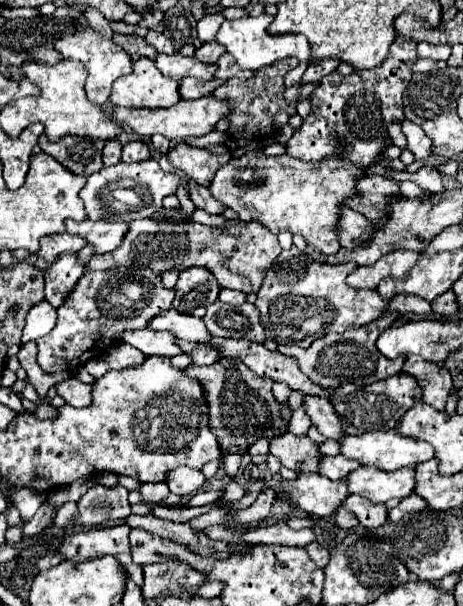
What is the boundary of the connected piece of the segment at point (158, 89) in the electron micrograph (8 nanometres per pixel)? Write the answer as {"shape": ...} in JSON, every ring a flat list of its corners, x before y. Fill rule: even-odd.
{"shape":[[138,58,134,60,134,72,114,82,110,102,114,106,166,108,182,100,178,88,180,80,162,76,154,66,154,60]]}

